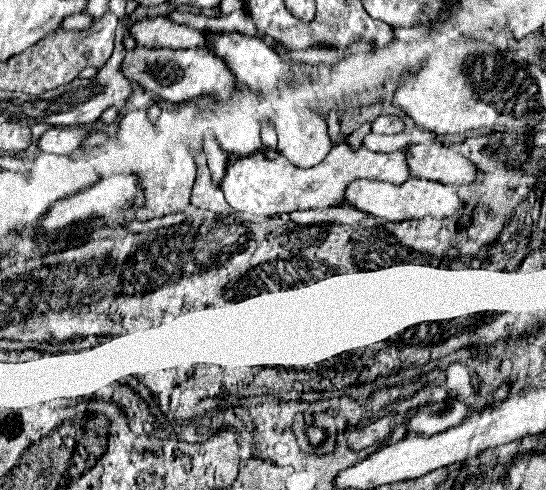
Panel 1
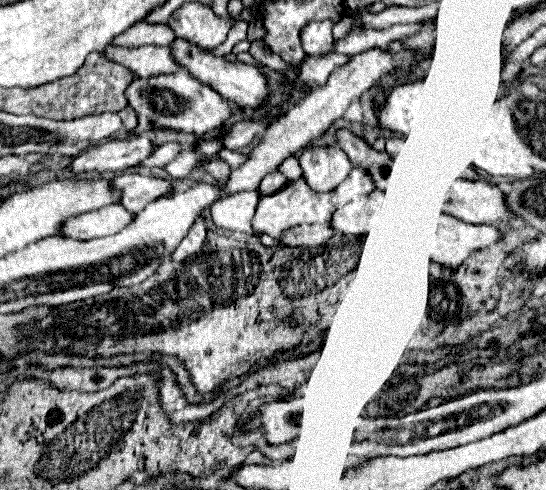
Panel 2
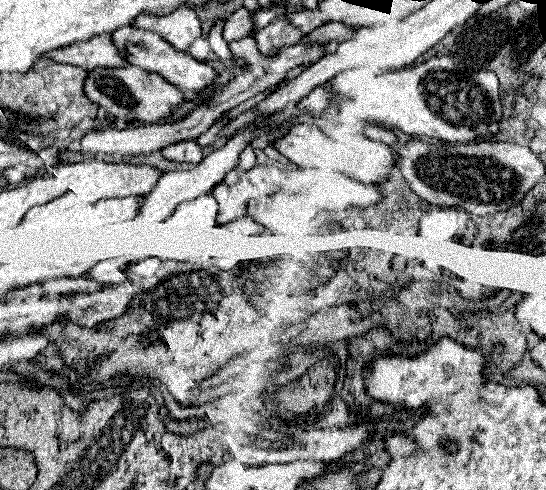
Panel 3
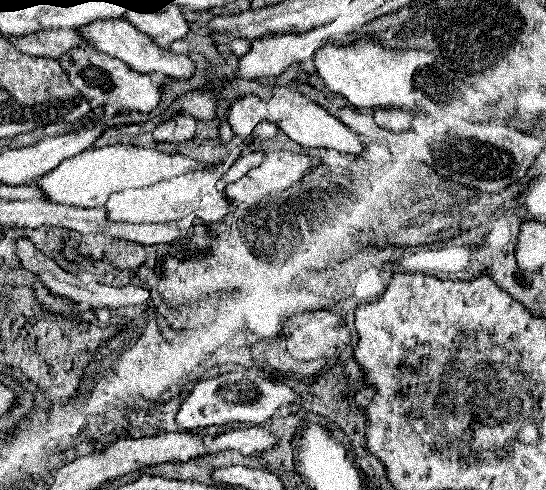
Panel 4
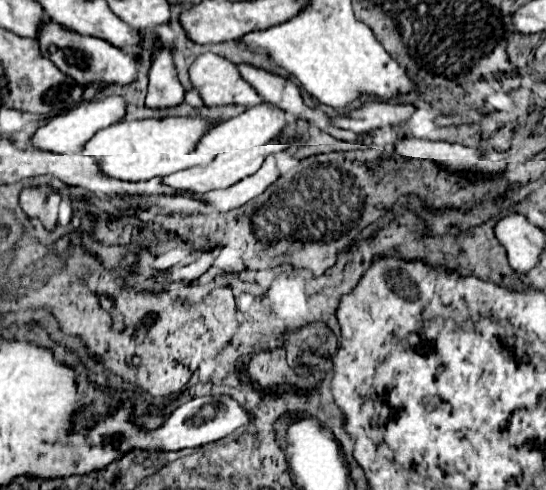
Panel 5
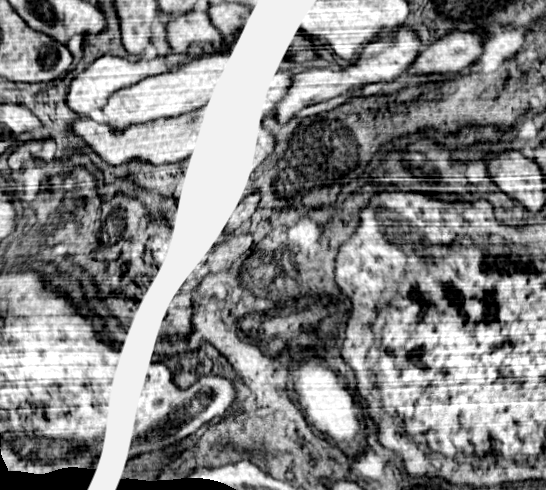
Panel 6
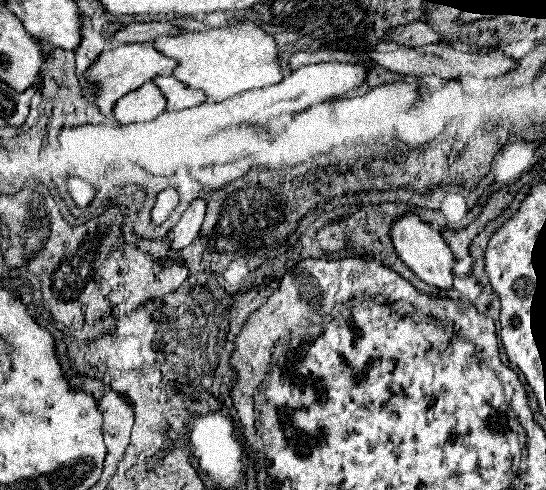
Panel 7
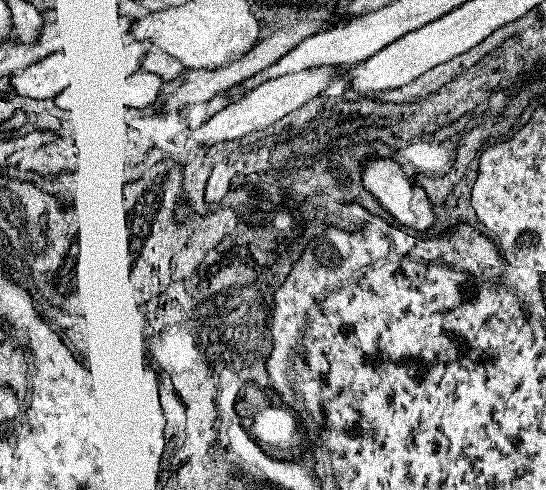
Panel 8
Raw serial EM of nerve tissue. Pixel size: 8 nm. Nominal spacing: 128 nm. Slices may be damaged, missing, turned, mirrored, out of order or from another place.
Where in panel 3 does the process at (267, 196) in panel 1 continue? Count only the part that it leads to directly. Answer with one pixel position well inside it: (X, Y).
(261, 181)

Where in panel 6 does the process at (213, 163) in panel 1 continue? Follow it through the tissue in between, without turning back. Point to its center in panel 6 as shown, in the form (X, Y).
(136, 8)

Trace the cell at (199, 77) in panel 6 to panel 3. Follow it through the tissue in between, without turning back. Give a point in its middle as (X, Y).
(73, 220)

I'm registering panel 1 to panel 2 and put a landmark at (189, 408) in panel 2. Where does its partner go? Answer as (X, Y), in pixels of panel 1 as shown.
(172, 411)

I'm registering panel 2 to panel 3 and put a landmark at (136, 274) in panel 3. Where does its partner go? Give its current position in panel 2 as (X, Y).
(171, 248)

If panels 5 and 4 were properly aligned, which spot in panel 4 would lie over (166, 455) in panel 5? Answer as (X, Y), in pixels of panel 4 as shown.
(164, 440)

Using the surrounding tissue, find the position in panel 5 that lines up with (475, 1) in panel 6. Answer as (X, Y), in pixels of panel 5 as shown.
(441, 43)

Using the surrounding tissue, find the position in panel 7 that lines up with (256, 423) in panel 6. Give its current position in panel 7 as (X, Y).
(160, 484)

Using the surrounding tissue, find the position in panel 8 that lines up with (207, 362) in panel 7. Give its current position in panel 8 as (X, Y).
(260, 354)

